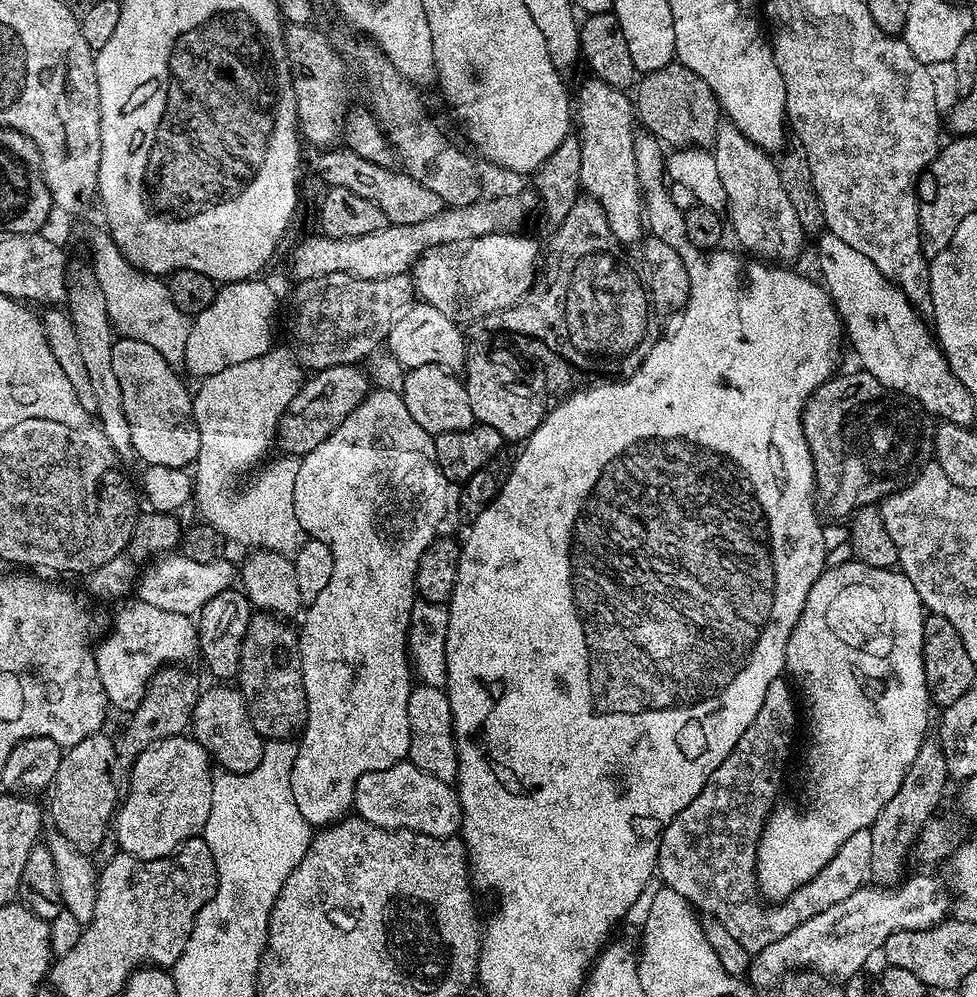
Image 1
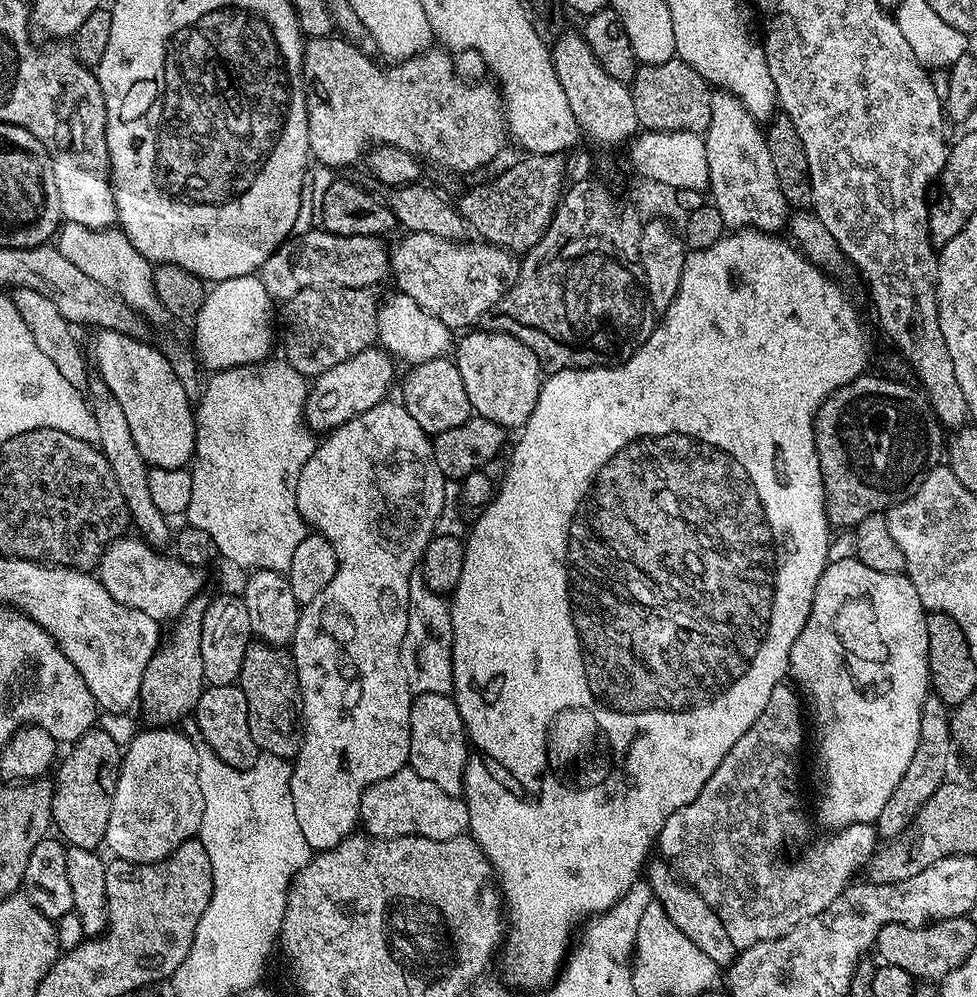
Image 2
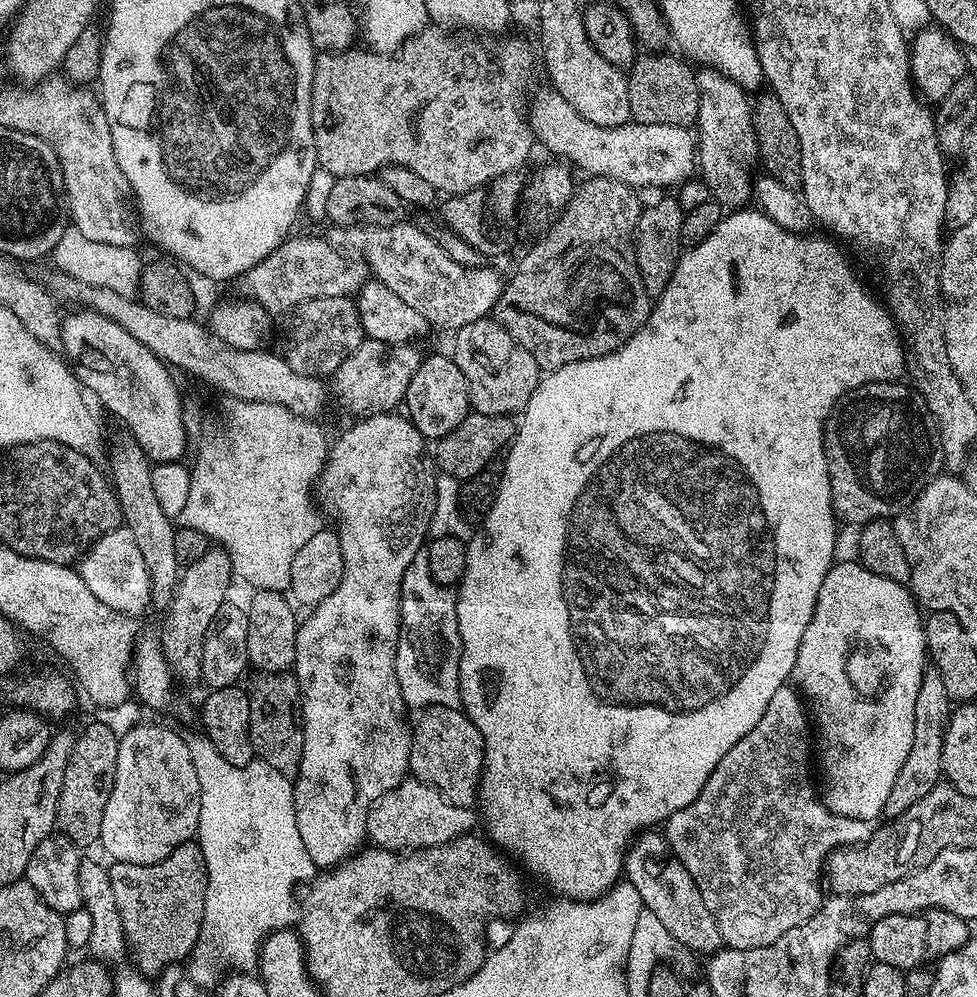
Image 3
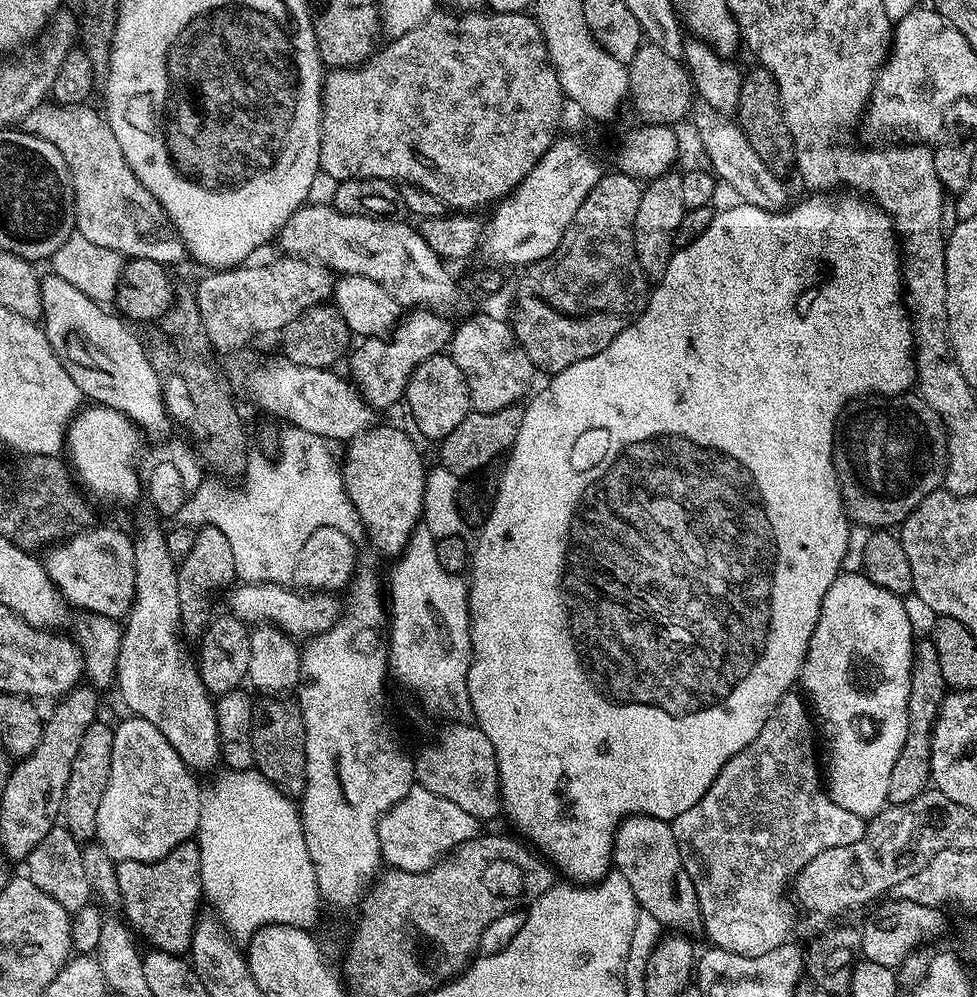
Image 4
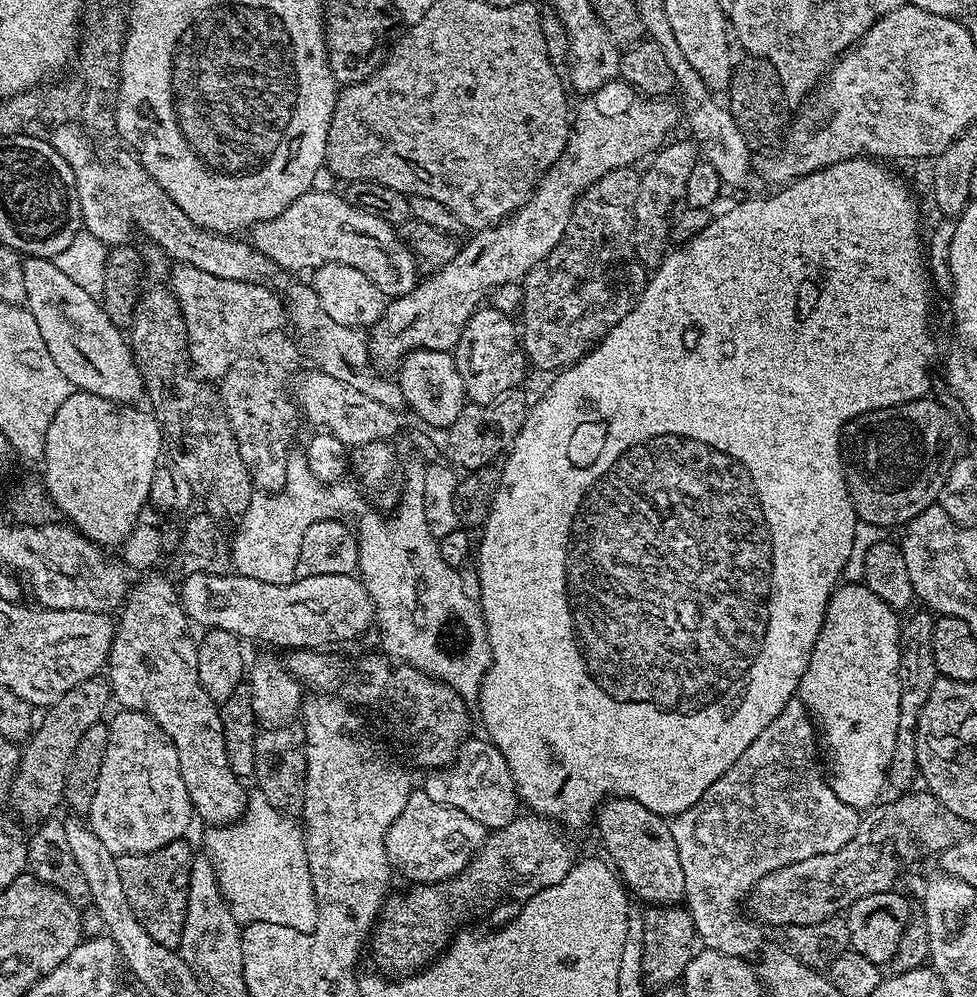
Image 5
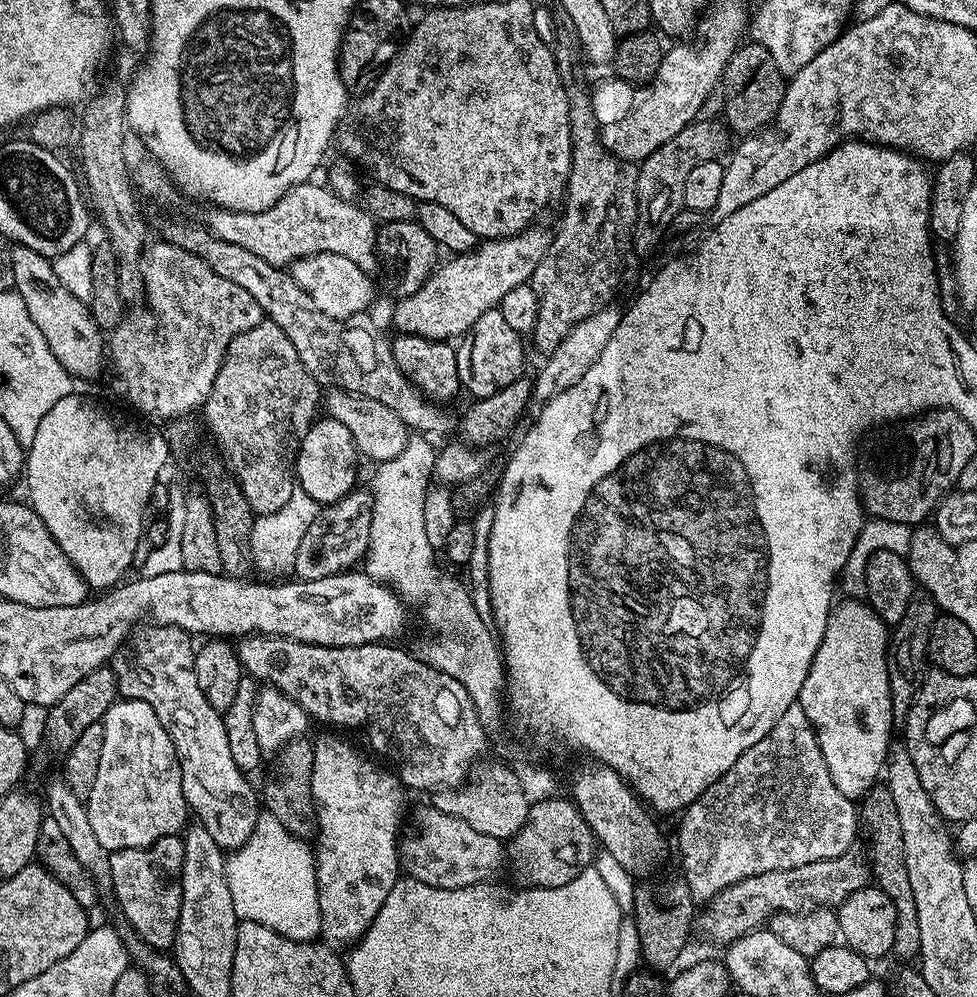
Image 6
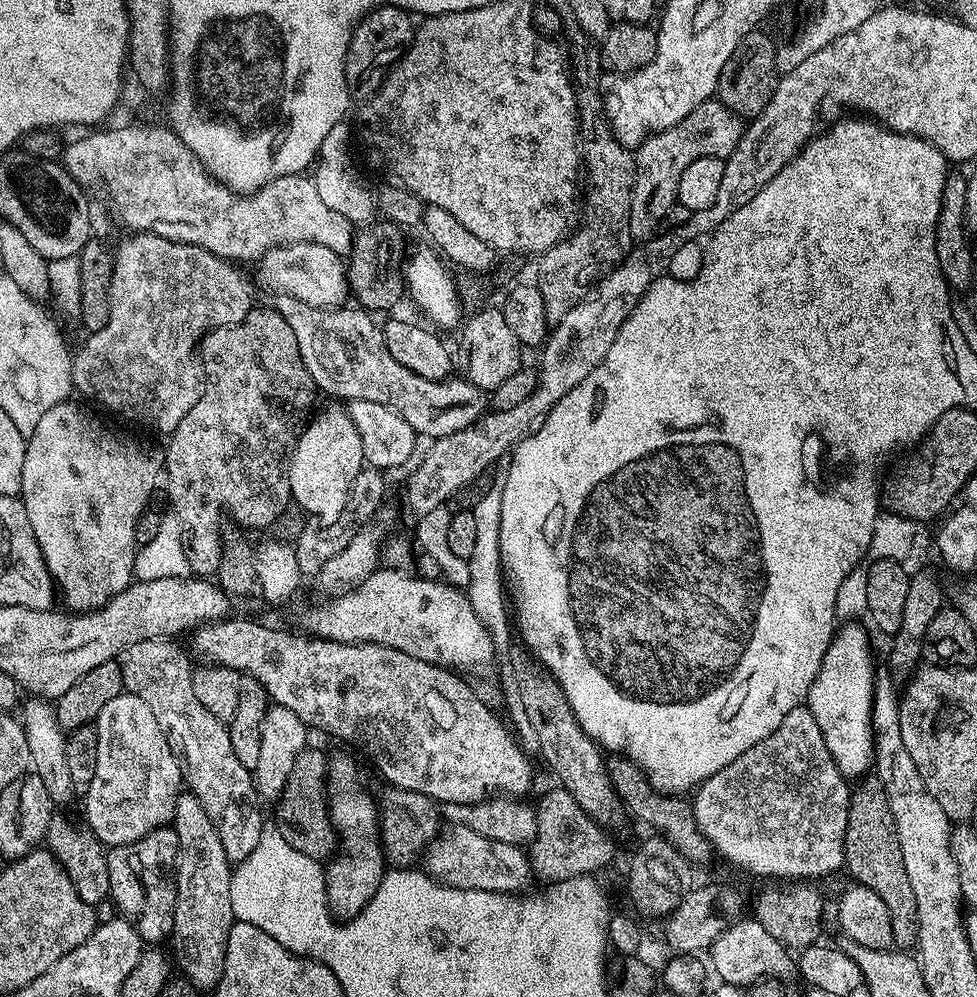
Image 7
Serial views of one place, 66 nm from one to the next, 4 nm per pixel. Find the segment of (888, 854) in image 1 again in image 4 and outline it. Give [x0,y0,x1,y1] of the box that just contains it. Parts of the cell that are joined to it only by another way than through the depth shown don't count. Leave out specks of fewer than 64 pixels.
[889,638,946,805]

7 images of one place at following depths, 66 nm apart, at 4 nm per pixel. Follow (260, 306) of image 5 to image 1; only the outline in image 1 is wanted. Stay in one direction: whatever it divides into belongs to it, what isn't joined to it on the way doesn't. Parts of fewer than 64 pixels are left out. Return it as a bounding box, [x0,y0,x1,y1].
[292,203,494,281]

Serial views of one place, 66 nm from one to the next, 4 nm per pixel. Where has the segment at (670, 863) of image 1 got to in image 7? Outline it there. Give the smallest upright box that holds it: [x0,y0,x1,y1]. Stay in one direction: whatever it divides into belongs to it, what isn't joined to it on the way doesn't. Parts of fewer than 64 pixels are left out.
[691,706,850,878]

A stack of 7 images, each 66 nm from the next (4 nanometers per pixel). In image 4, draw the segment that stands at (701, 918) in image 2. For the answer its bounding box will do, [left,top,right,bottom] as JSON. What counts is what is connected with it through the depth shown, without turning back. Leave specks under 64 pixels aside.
[612,815,703,934]

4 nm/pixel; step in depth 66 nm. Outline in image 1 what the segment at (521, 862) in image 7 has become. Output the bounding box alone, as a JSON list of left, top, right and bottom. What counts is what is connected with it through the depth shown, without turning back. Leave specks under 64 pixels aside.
[354,762,460,840]

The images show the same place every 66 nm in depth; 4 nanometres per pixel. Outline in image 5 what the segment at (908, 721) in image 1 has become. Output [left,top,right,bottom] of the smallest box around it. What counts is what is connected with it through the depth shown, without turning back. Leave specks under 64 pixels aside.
[798,583,902,810]

